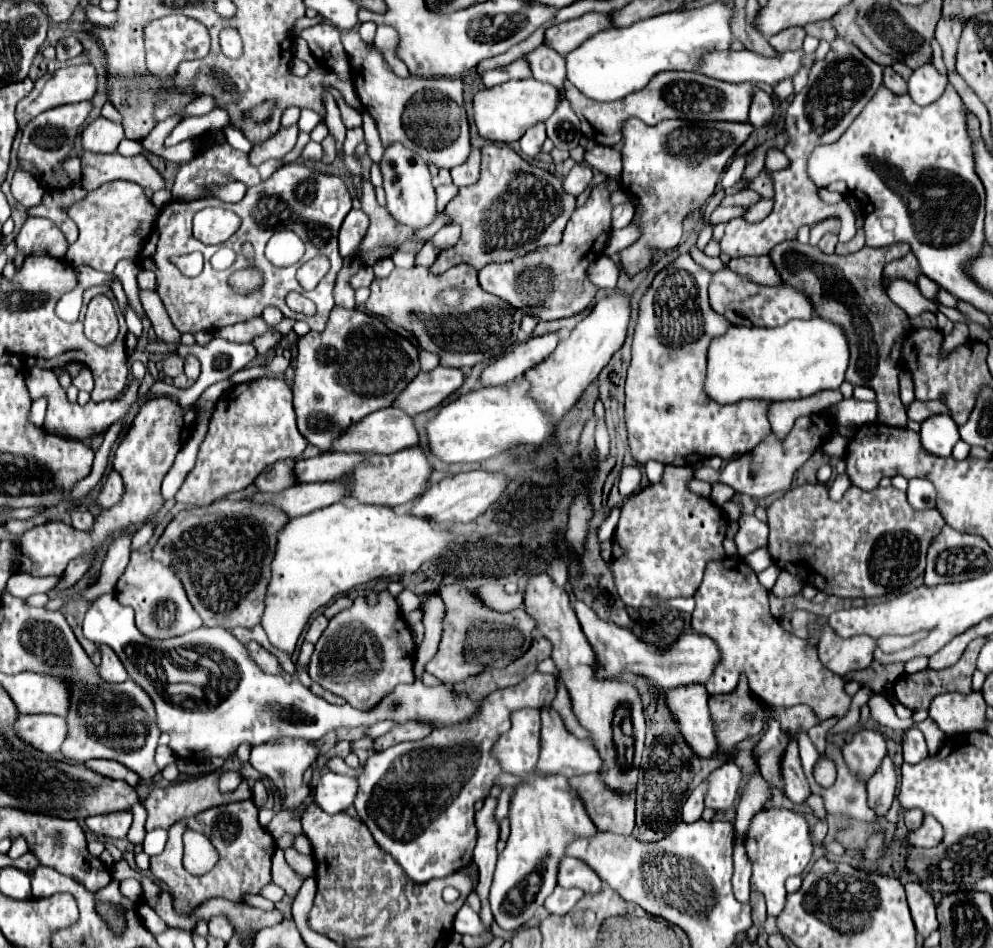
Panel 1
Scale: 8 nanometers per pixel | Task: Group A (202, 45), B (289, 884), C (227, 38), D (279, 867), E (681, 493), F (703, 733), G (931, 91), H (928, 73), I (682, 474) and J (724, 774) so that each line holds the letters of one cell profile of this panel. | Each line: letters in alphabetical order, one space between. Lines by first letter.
A
B D
C
E I
F
G H
J

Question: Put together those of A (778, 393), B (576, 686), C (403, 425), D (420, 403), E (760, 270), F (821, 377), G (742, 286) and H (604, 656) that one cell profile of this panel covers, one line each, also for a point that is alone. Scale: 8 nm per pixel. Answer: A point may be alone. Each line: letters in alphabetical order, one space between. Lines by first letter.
A F
B
C
D
E
G
H

